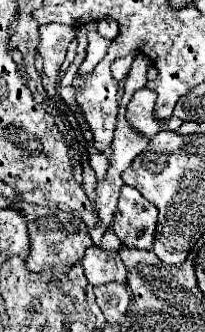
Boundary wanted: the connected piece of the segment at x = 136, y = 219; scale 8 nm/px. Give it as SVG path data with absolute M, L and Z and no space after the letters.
M122 186L114 214L114 234L130 248L152 248L158 210L136 188Z

